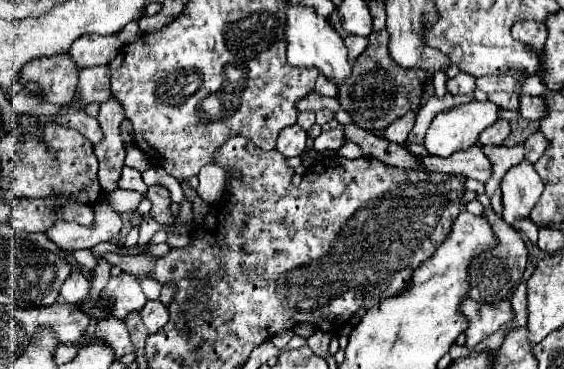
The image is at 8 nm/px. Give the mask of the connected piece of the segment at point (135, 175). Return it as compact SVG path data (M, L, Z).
M124 166L122 170L122 176L118 180L118 188L124 188L124 190L136 190L136 192L146 192L148 186L142 182L142 176L138 170L130 168L130 166Z

